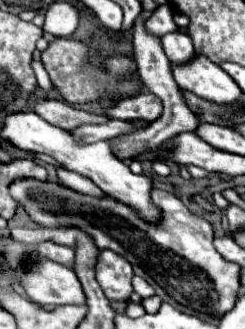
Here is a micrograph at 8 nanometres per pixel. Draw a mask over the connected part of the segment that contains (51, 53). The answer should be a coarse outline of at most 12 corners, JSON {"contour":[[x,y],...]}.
{"contour":[[53,40],[41,54],[63,100],[83,104],[119,90],[143,90],[131,58],[111,56],[105,72],[87,46]]}

